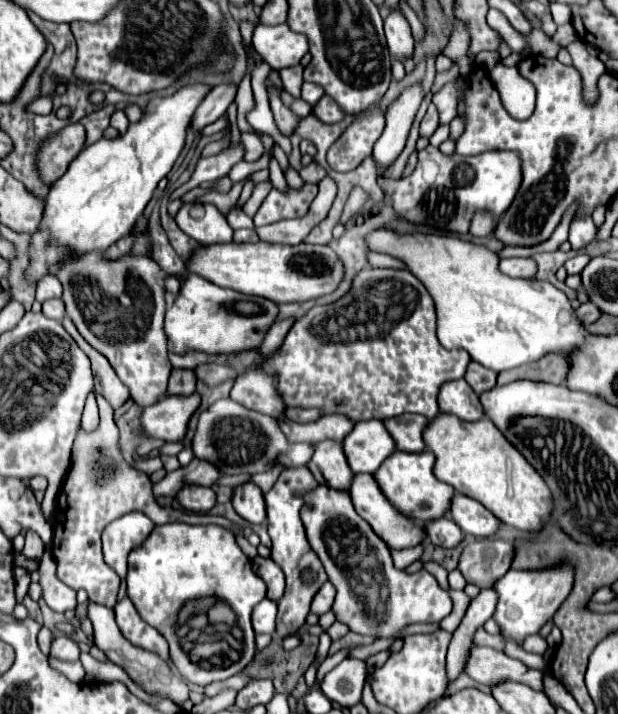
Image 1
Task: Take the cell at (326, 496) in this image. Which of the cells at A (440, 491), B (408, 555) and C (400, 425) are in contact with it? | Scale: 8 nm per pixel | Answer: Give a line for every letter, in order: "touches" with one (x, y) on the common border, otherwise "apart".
A: apart
B: touches (393, 562)
C: apart

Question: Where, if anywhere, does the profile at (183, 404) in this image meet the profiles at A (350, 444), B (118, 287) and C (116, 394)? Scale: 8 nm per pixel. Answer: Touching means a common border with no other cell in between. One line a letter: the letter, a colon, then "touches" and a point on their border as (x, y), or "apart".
A: apart
B: touches (156, 403)
C: apart

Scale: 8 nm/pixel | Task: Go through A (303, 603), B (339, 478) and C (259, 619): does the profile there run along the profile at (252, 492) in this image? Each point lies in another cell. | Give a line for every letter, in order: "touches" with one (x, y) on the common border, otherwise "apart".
A: touches (265, 506)
B: apart
C: apart

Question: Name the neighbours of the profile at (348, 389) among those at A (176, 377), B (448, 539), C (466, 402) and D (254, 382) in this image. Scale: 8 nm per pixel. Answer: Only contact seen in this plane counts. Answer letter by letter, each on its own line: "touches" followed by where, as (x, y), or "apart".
A: touches (183, 367)
B: apart
C: touches (442, 386)
D: touches (272, 378)

